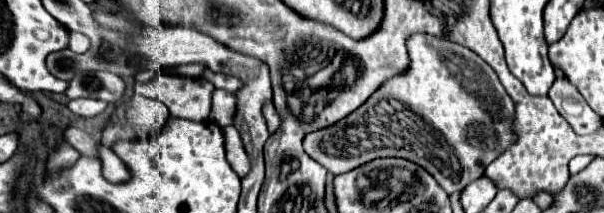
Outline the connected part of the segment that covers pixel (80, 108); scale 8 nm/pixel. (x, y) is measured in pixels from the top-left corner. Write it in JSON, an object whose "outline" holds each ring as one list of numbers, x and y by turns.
{"outline":[[77,98,77,100,71,100,67,104,67,108,77,114,77,116,83,116,83,118,91,118,91,116,97,116,101,114,105,108,107,108,107,102,103,100,91,100,91,98]]}

